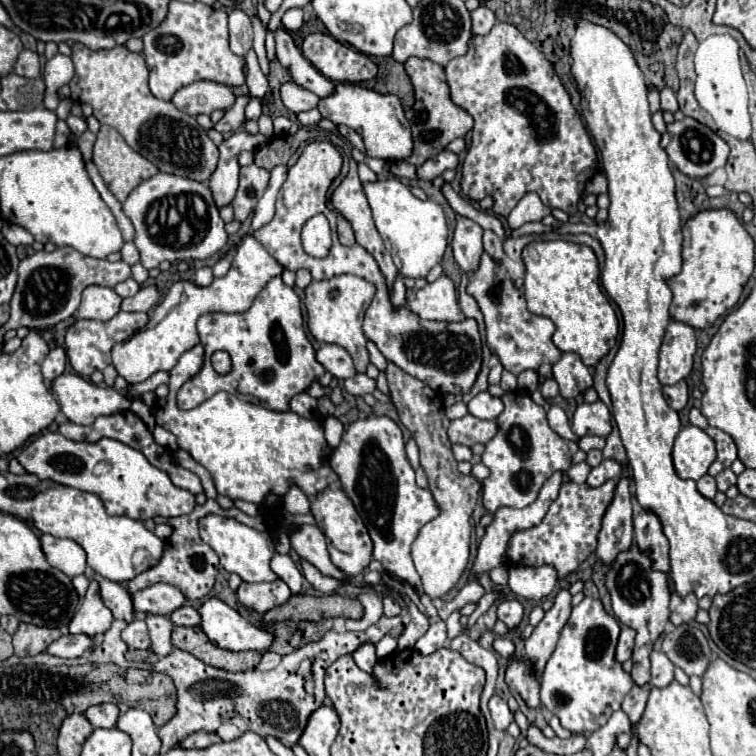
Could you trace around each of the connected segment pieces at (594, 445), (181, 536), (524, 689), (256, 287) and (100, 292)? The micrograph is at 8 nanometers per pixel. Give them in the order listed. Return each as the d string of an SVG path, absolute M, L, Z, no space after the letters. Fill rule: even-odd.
M585 435L577 441L579 449L589 451L589 449L603 449L605 447L605 439L603 437L595 437L595 435Z
M207 499L207 503L203 505L197 505L189 515L179 515L179 517L155 517L155 523L165 523L173 529L171 537L165 541L165 551L163 551L163 557L159 559L159 563L143 573L139 573L137 577L133 577L129 583L127 583L127 591L133 595L149 585L155 585L155 583L169 583L169 585L175 585L175 587L181 587L183 595L187 599L203 599L215 585L215 577L217 577L219 571L219 557L207 543L203 543L199 539L199 531L197 531L197 521L207 515L207 513L219 513L224 517L233 517L249 527L255 527L259 531L265 531L265 523L261 517L249 517L245 515L243 511L239 509L229 509L229 511L223 511L215 499Z
M511 659L509 669L505 673L505 681L513 691L517 691L527 701L529 707L539 705L539 683L537 677L527 671L527 663Z
M247 235L231 263L231 269L225 277L213 279L211 285L199 287L193 281L177 281L165 295L165 299L157 305L150 315L147 325L135 333L131 339L117 343L113 347L113 365L117 373L127 379L131 385L149 379L157 371L171 371L177 359L199 345L197 319L211 311L231 311L243 313L251 307L257 293L277 275L283 273L283 267L265 251L265 247L253 237Z
M89 285L83 291L83 299L79 305L77 315L81 319L99 319L107 321L113 315L119 313L121 307L121 297L111 289L111 287L101 287L101 285Z

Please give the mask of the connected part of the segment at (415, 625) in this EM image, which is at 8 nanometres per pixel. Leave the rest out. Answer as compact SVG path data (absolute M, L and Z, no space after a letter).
M409 605L409 613L411 613L411 623L403 629L401 637L399 637L399 649L411 649L419 637L423 637L429 629L429 619L425 613L421 613L415 605Z

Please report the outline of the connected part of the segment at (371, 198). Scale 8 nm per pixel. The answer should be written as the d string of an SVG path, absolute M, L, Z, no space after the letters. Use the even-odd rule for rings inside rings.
M399 179L363 183L363 191L371 205L377 231L383 237L385 247L391 253L399 273L411 279L427 277L429 269L437 261L441 261L447 247L447 223L443 209L431 199L417 199L411 189Z

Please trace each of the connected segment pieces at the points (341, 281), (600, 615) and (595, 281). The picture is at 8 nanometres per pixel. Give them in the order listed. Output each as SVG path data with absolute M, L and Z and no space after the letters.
M337 275L327 281L313 281L305 289L304 304L307 309L307 326L311 335L319 343L333 343L343 347L355 361L357 373L365 373L369 363L369 353L365 349L365 335L361 329L361 319L375 295L375 287L355 275Z
M585 597L577 607L573 607L571 617L561 631L559 643L557 643L551 659L545 665L545 671L543 671L543 677L541 677L541 703L553 715L557 715L561 725L565 729L569 729L573 735L579 735L579 733L589 735L589 733L597 731L599 727L603 727L607 723L607 719L611 717L611 713L621 709L623 697L633 687L631 675L625 673L623 667L615 659L617 639L619 639L617 619L605 611L605 607L599 599Z
M533 241L523 249L523 261L527 267L527 275L525 275L527 309L533 315L547 317L555 323L553 343L557 345L561 353L573 351L581 355L587 367L595 367L595 363L599 363L599 359L603 359L609 353L609 349L617 343L619 321L609 299L599 289L599 263L593 249L587 245L575 245L569 241Z

